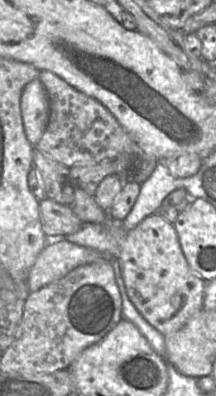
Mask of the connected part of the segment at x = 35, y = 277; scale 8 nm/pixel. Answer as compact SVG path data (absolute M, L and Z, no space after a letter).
M66 240L46 245L28 273L30 292L54 282L78 266L105 257L100 252L70 243Z

